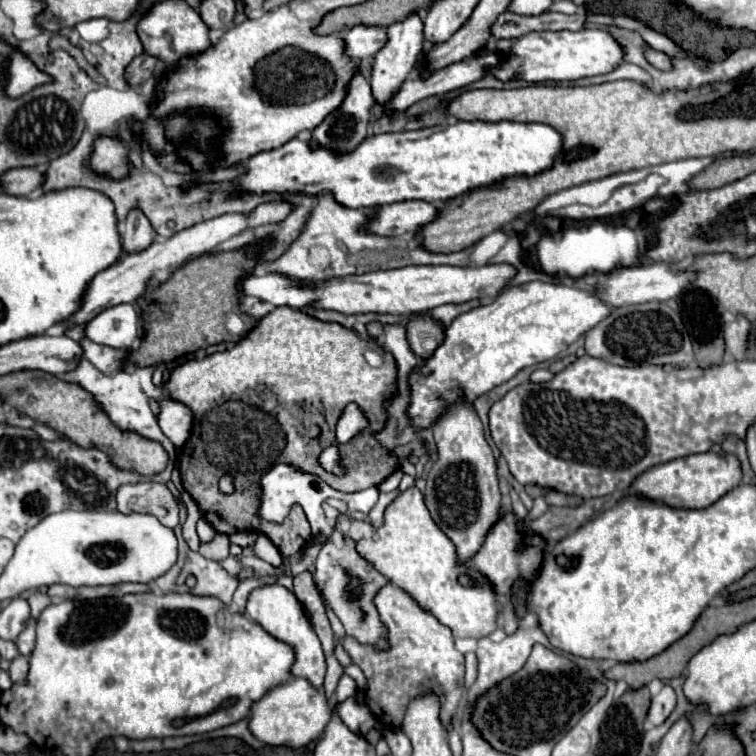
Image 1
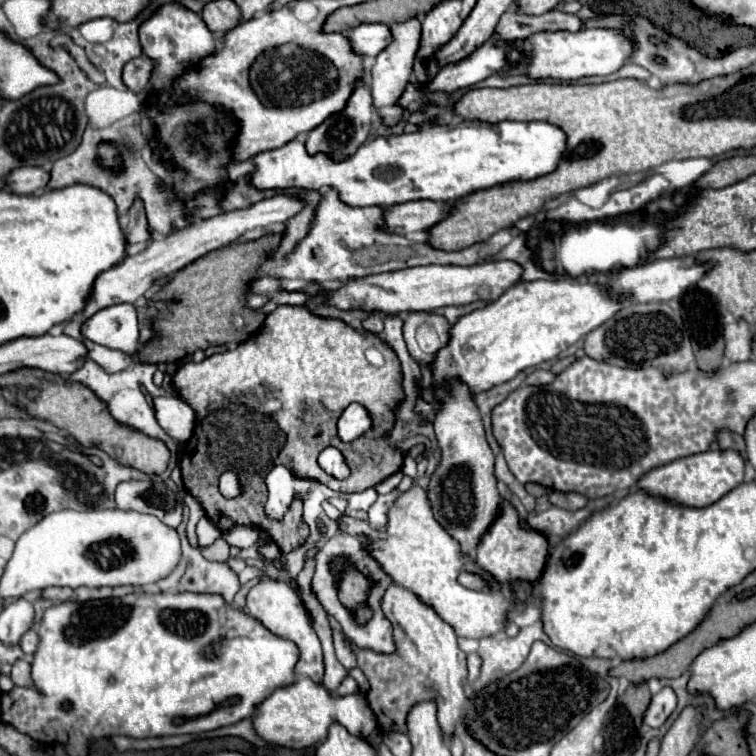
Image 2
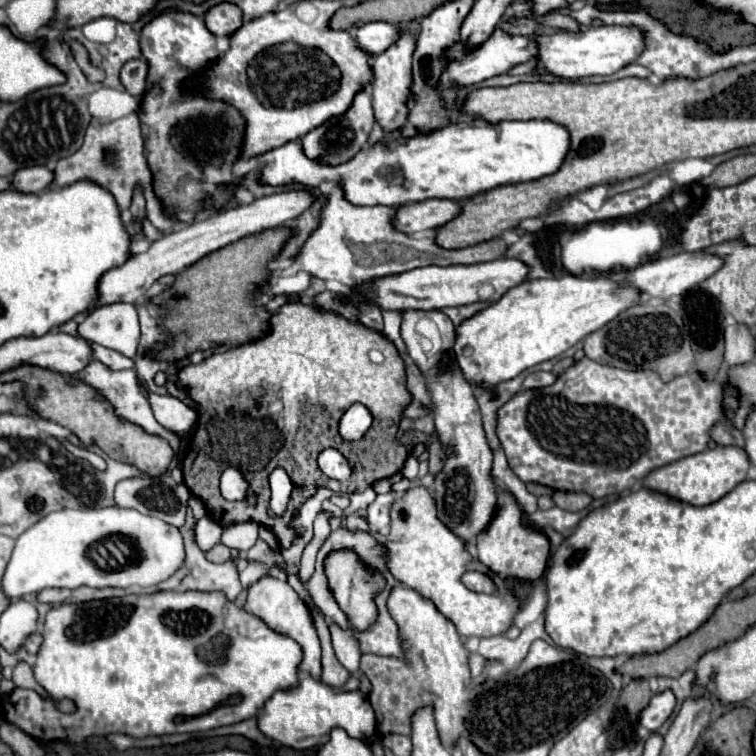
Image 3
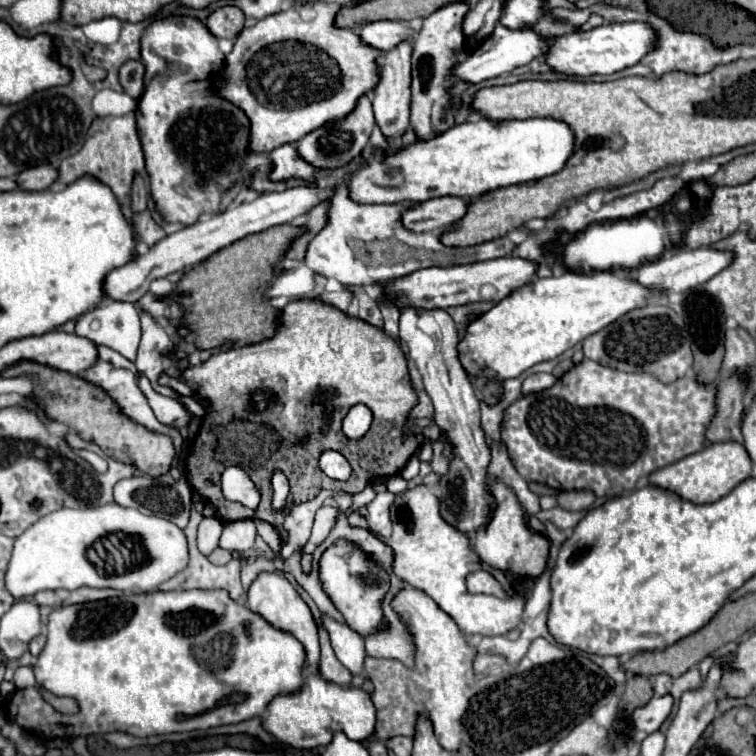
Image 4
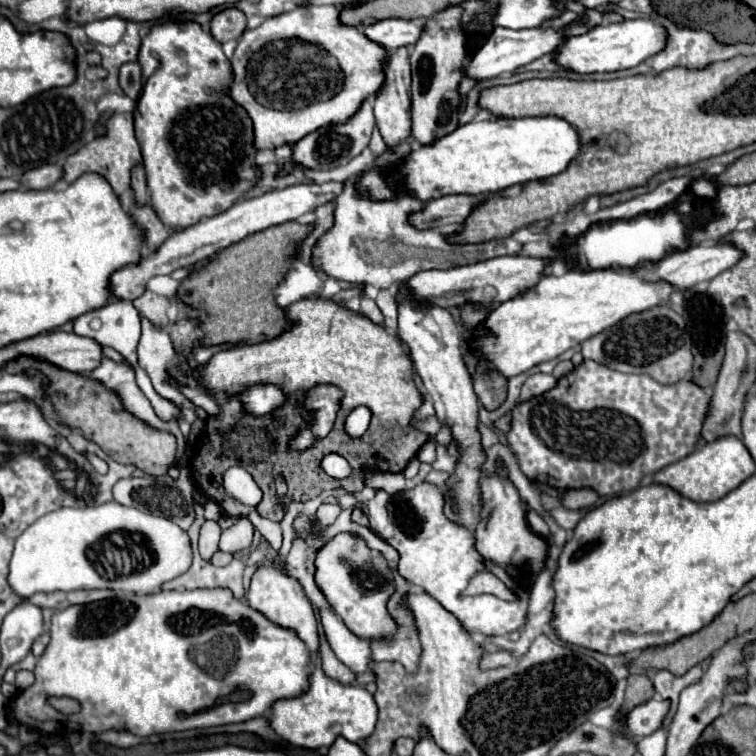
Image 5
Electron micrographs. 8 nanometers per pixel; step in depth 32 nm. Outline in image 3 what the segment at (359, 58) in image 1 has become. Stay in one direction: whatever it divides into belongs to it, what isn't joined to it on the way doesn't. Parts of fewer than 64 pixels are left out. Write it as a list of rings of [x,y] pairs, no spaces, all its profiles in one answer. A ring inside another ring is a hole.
[[[370,22],[354,30],[354,38],[358,40],[358,46],[372,52],[368,63],[373,66],[376,56],[384,50],[388,50],[394,42],[398,42],[402,32],[402,24],[390,24],[390,22]]]

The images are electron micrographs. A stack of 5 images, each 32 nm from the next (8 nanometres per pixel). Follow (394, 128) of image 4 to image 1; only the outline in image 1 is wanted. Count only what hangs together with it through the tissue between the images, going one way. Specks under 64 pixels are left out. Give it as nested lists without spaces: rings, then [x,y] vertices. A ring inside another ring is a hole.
[[[412,14],[406,20],[388,26],[388,42],[376,54],[374,66],[372,66],[372,76],[370,76],[372,96],[374,96],[376,102],[390,102],[390,98],[398,92],[398,86],[402,86],[402,82],[412,74],[416,58],[418,58],[418,54],[422,52],[422,46],[424,46],[422,26],[424,24],[422,24],[418,14]]]

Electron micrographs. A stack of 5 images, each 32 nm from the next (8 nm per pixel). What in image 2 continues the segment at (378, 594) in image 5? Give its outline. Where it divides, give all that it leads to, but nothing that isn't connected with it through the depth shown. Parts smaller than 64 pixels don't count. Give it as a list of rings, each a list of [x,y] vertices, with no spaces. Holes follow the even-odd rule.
[[[346,556],[334,558],[330,572],[338,580],[338,600],[354,616],[356,624],[364,626],[372,618],[372,608],[368,606],[368,592],[374,586],[374,580],[358,572]]]

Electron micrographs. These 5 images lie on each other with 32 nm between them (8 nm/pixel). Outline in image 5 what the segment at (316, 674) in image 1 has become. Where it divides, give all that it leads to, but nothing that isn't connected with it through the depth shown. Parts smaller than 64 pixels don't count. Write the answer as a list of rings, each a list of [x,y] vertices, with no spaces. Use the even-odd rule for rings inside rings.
[[[280,562],[280,566],[272,564],[272,566],[256,568],[246,598],[248,598],[248,604],[254,610],[262,612],[274,624],[296,630],[298,636],[306,642],[308,650],[312,652],[312,658],[316,658],[316,652],[318,652],[318,622],[316,622],[314,606],[312,606],[310,598],[306,596],[302,584],[286,570],[286,562]]]

